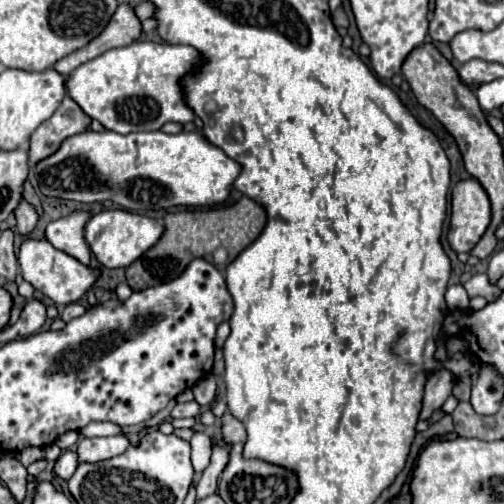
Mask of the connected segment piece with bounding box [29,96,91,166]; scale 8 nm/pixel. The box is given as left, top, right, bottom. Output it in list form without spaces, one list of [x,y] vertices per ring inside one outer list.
[[[65,96],[61,106],[55,110],[55,114],[45,120],[31,136],[29,140],[29,162],[31,166],[37,166],[41,160],[49,158],[57,148],[61,146],[63,140],[69,136],[75,136],[79,132],[89,130],[91,120],[81,112],[79,104],[71,98]]]

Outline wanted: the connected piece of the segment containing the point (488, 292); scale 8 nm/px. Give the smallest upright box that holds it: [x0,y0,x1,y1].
[463,274,503,302]

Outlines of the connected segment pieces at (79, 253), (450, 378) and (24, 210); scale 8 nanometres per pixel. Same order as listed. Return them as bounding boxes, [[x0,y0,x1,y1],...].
[[45,212,91,266],[421,370,455,420],[15,200,37,238]]

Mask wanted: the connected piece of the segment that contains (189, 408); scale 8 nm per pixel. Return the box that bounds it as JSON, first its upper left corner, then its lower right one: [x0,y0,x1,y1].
[171,400,201,418]

